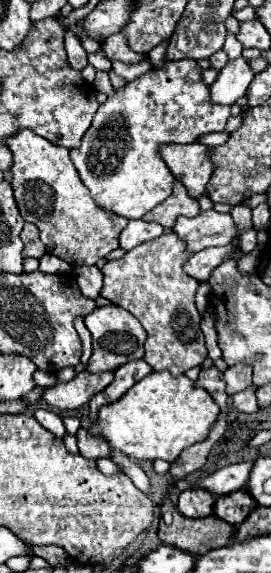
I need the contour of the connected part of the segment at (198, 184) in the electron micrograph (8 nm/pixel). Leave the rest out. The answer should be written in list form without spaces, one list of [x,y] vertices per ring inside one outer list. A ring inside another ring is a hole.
[[[172,144],[162,146],[160,156],[168,164],[170,172],[180,180],[192,198],[206,194],[206,184],[210,182],[216,166],[210,160],[208,146],[204,144]]]

